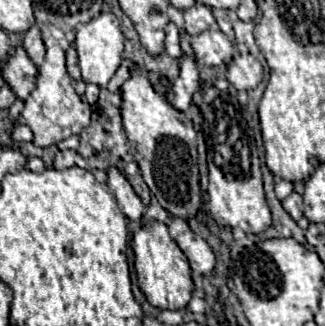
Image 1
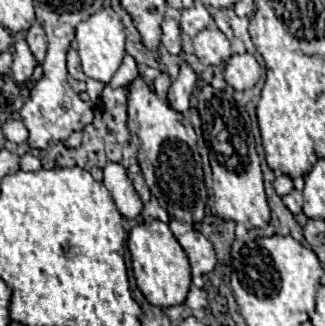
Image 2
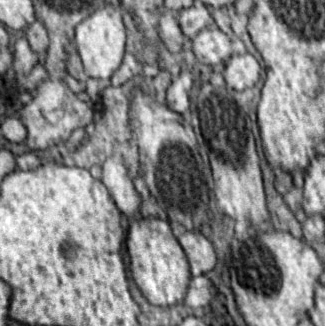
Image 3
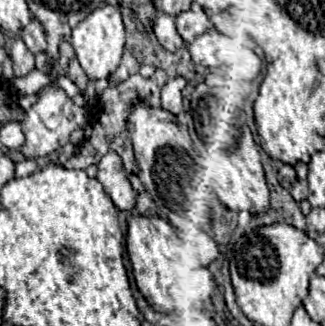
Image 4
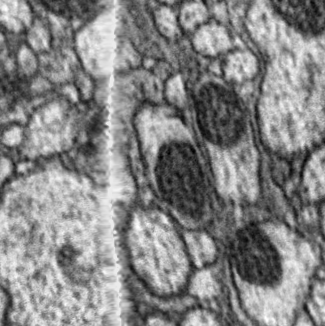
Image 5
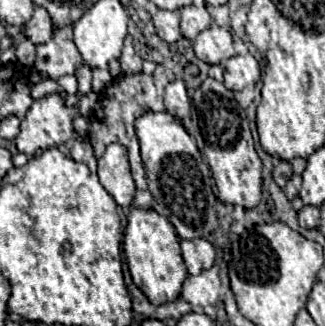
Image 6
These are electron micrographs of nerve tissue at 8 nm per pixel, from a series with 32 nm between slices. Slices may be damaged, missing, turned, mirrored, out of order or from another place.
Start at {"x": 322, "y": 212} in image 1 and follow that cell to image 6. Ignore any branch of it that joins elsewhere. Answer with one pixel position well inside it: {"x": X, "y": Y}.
{"x": 324, "y": 177}

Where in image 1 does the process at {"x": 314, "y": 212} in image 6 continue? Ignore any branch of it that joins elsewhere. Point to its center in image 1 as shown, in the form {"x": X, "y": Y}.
{"x": 317, "y": 234}

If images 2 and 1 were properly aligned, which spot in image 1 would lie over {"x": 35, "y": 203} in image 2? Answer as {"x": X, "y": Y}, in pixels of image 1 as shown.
{"x": 36, "y": 201}

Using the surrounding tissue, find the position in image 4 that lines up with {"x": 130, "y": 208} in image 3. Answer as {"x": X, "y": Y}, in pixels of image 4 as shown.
{"x": 127, "y": 206}

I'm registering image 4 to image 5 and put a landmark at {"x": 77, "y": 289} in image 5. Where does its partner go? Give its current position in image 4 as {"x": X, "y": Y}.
{"x": 77, "y": 290}

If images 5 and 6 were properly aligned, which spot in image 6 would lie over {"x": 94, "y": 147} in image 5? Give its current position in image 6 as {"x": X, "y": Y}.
{"x": 91, "y": 137}

